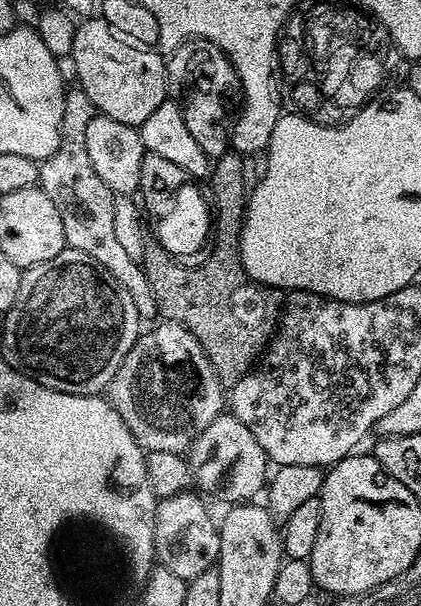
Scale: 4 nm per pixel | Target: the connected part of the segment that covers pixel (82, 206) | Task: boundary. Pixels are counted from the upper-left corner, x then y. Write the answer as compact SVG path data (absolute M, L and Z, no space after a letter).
M81 88L67 89L64 96L64 120L60 128L60 144L52 156L41 159L38 168L38 186L56 204L56 212L60 212L60 220L64 220L64 236L66 245L71 250L84 252L84 256L92 256L100 268L108 268L116 281L132 296L132 304L136 304L139 319L157 319L160 303L154 294L152 284L148 284L148 276L142 270L142 263L131 260L120 245L114 226L114 191L96 176L96 168L92 168L92 160L88 156L88 124L92 124L95 116L92 100Z

